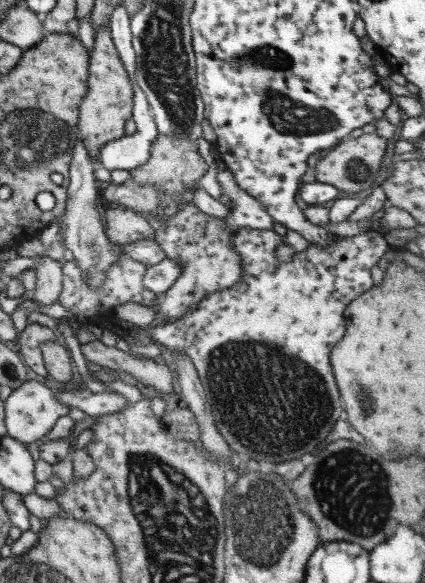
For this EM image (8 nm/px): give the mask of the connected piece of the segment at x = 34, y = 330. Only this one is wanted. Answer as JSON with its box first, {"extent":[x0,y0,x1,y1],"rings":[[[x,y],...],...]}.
{"extent":[17,324,55,377],"rings":[[[27,324],[19,333],[17,353],[21,354],[25,365],[41,377],[46,377],[46,369],[40,352],[40,345],[45,342],[55,342],[53,331],[37,324]]]}

